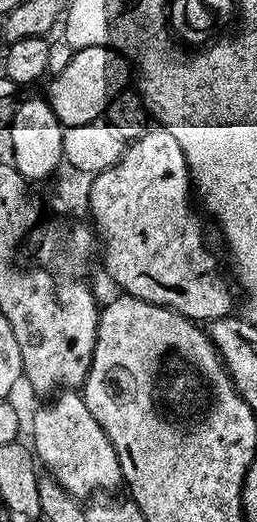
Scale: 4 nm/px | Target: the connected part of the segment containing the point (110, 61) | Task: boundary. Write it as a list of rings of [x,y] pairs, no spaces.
[[[85,45],[74,50],[71,61],[67,61],[67,69],[52,76],[48,83],[47,98],[61,126],[87,125],[102,118],[115,96],[130,86],[131,63],[120,51],[114,51],[111,47]]]

